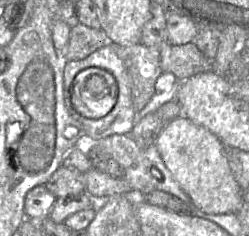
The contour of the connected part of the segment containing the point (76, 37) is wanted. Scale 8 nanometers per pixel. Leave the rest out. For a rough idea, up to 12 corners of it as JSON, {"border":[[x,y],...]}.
{"border":[[71,27],[65,61],[85,59],[107,42],[101,29]]}

